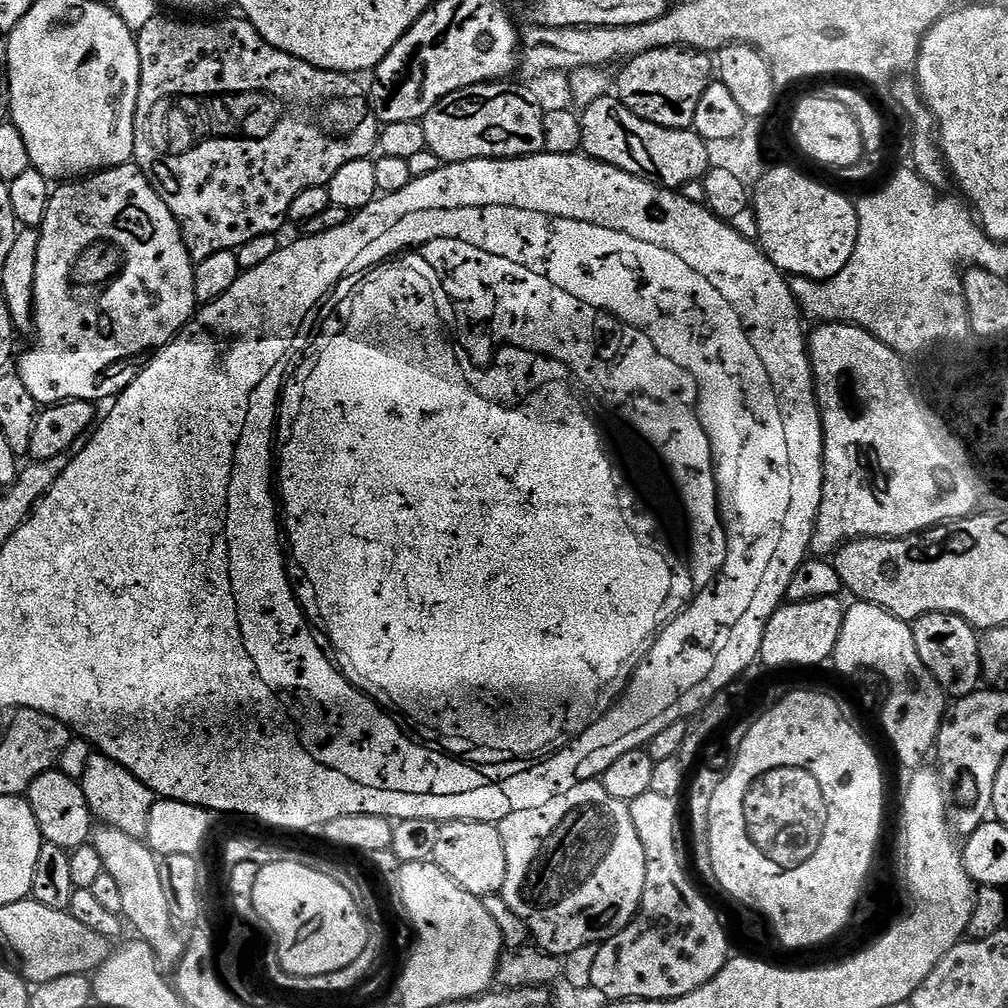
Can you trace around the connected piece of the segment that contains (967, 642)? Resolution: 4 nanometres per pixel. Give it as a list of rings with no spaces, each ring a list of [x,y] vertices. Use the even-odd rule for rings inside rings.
[[[931,612],[911,621],[914,646],[918,646],[918,658],[930,670],[930,674],[940,684],[949,697],[969,696],[981,687],[982,669],[980,667],[981,637],[977,629],[967,624],[960,616],[945,612]]]

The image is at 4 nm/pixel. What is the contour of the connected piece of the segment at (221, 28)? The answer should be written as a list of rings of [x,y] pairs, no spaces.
[[[157,14],[152,21],[142,27],[142,30],[136,36],[138,58],[140,59],[140,89],[138,90],[138,106],[136,107],[136,121],[134,122],[134,163],[136,167],[141,168],[148,175],[148,180],[156,188],[156,193],[160,195],[162,202],[166,202],[166,206],[174,214],[174,218],[180,224],[180,232],[184,235],[184,245],[188,247],[188,253],[192,255],[193,261],[199,262],[210,258],[212,254],[216,254],[219,251],[238,250],[243,244],[250,242],[250,238],[279,233],[279,228],[283,224],[286,224],[288,220],[288,211],[294,202],[294,198],[298,198],[298,194],[302,194],[302,190],[327,186],[330,178],[334,178],[334,174],[338,174],[338,170],[342,170],[342,166],[346,166],[346,162],[358,162],[359,160],[369,159],[373,155],[371,152],[373,151],[375,153],[377,151],[382,125],[377,120],[375,112],[372,111],[369,93],[366,91],[366,88],[363,88],[356,81],[359,79],[353,78],[351,75],[343,72],[331,72],[330,70],[315,68],[298,58],[294,58],[290,54],[286,54],[282,50],[278,50],[274,46],[270,46],[270,42],[266,42],[266,38],[262,38],[262,34],[258,34],[256,27],[243,18],[237,18],[237,20],[220,20],[217,24],[187,24],[184,21],[187,19],[176,18],[180,20],[171,20],[170,17],[164,15],[168,14]]]

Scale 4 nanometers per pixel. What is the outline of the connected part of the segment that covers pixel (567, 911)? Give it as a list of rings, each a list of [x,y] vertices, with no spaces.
[[[584,780],[576,784],[574,790],[566,790],[566,794],[546,802],[546,806],[538,806],[534,810],[518,810],[510,814],[505,820],[500,821],[498,827],[502,834],[502,846],[506,846],[506,882],[502,895],[506,906],[510,906],[510,910],[514,910],[514,914],[518,914],[518,918],[526,922],[535,947],[550,953],[551,956],[567,958],[571,952],[580,952],[588,947],[591,949],[610,939],[636,917],[646,886],[646,850],[642,850],[642,838],[638,838],[638,830],[634,830],[634,818],[630,818],[628,804],[606,794],[603,783],[596,780]]]

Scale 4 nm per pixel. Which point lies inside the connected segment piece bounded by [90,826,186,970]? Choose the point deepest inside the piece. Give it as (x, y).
(128, 859)

